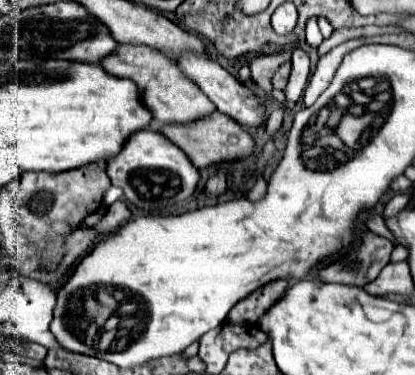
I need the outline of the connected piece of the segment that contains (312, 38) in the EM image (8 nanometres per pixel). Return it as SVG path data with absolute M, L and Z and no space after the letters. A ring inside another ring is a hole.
M313 16L307 20L305 38L307 38L307 44L309 44L309 46L319 46L319 44L323 42L323 36L321 36L319 26L317 26L317 18L313 18Z

